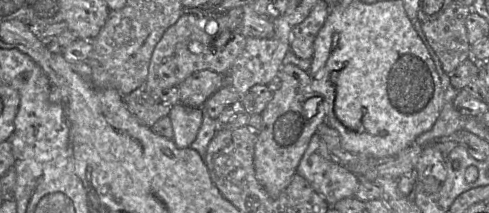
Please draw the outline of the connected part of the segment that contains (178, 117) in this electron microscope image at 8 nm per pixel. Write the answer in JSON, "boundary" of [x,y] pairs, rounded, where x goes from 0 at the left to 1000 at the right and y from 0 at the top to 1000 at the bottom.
{"boundary":[[[364,484],[350,502],[344,549],[354,606],[352,662],[366,695],[389,695],[413,582],[411,502],[387,502]]]}

